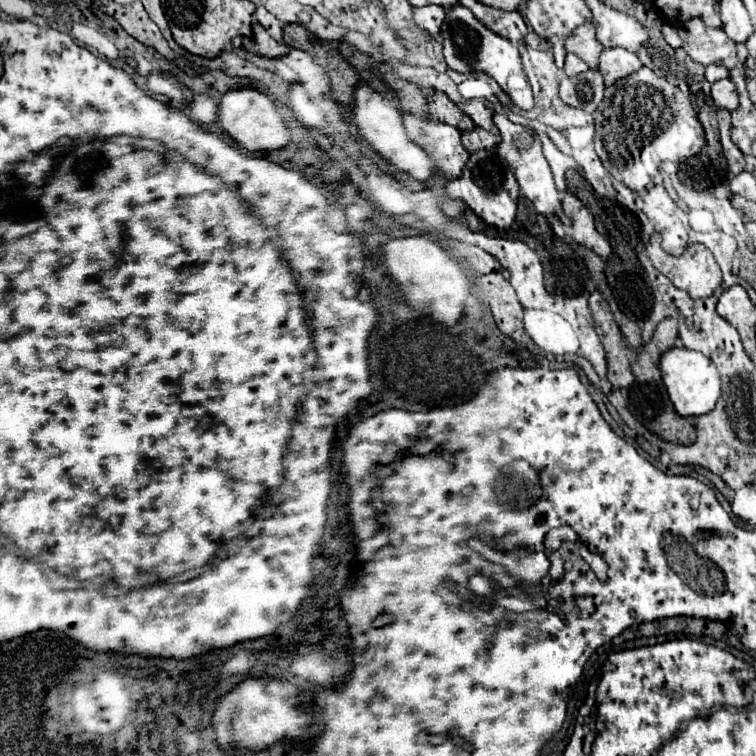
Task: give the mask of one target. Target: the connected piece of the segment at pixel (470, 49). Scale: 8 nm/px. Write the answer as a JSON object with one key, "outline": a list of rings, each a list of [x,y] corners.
{"outline":[[[454,4],[452,8],[446,8],[446,20],[444,20],[440,32],[444,38],[442,48],[444,48],[444,58],[446,58],[448,68],[452,68],[456,72],[476,72],[476,70],[488,72],[510,94],[510,98],[516,106],[520,106],[522,110],[530,110],[534,106],[532,88],[530,88],[526,72],[522,70],[520,52],[512,46],[510,40],[488,30],[462,4]]]}

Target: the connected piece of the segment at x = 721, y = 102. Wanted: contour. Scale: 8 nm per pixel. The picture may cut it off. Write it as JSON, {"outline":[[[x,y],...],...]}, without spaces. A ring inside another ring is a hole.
{"outline":[[[730,78],[718,80],[712,84],[712,98],[714,98],[716,108],[724,108],[728,112],[738,108],[738,90]]]}

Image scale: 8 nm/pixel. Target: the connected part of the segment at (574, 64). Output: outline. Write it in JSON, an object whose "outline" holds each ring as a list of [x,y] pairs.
{"outline":[[[576,54],[566,56],[566,62],[564,62],[564,74],[566,76],[576,76],[584,70],[588,70],[588,64],[584,64],[584,60],[580,60]]]}

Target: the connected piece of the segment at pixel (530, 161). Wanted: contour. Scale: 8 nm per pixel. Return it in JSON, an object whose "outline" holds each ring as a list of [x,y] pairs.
{"outline":[[[494,114],[494,124],[500,130],[500,144],[496,146],[496,152],[498,152],[498,156],[502,160],[506,160],[508,168],[512,168],[512,172],[514,172],[514,176],[518,180],[520,195],[528,198],[540,214],[556,214],[564,224],[570,224],[568,216],[562,212],[560,194],[558,194],[558,190],[554,186],[550,166],[548,166],[548,162],[546,162],[546,158],[542,154],[542,144],[540,144],[540,138],[534,134],[534,130],[528,128],[528,126],[514,124],[502,114]]]}

